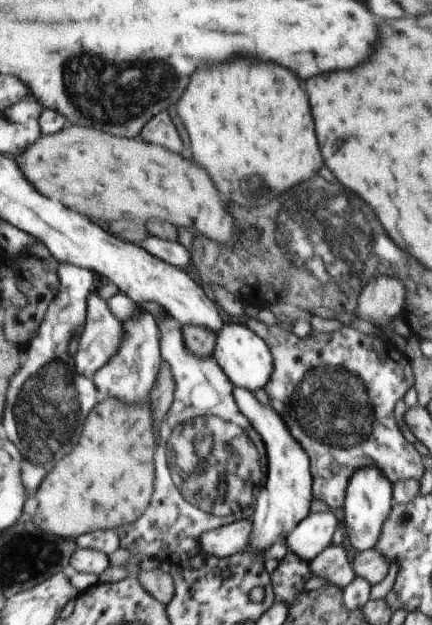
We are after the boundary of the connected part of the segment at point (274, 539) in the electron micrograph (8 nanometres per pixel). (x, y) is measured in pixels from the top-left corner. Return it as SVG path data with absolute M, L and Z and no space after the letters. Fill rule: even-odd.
M235 385L235 397L241 410L249 419L257 432L269 447L269 470L262 483L262 491L255 507L253 521L253 537L251 547L245 551L247 555L269 553L271 547L282 539L288 541L296 531L299 523L309 515L309 505L313 501L314 489L311 489L311 473L309 471L309 455L295 440L289 425L279 411L271 403L263 405L255 393Z

